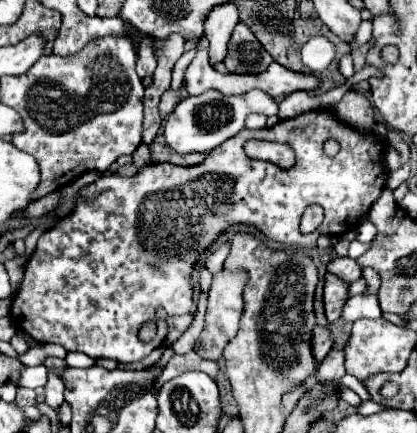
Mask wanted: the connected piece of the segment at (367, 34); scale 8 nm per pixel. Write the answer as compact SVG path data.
M363 20L354 36L358 45L368 43L372 39L372 21Z

